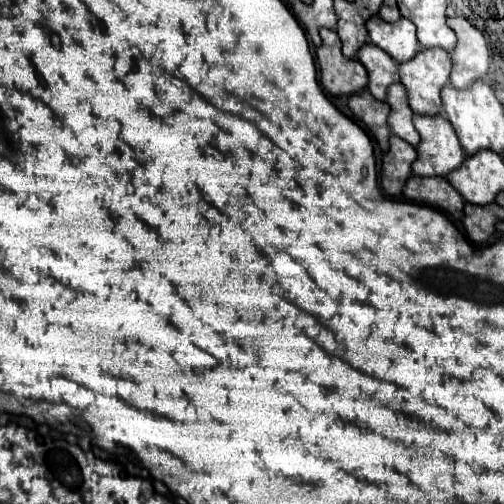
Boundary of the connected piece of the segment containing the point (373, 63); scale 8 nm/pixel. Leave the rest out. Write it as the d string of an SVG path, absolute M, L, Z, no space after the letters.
M364 43L358 49L356 57L368 71L368 91L376 99L384 101L388 85L392 85L394 81L400 81L398 63L386 51L382 51L372 43Z

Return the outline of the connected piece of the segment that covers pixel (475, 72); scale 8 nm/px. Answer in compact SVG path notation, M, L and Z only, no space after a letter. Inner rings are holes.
M448 17L448 25L458 37L458 43L452 49L450 83L456 89L464 89L472 81L488 73L490 51L484 35L478 29L474 29L464 17Z

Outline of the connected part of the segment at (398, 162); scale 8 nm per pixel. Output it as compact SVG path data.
M396 135L390 137L390 151L384 155L382 171L380 171L380 185L388 195L402 193L402 187L408 175L412 173L410 165L414 157L416 157L416 149L408 141Z

